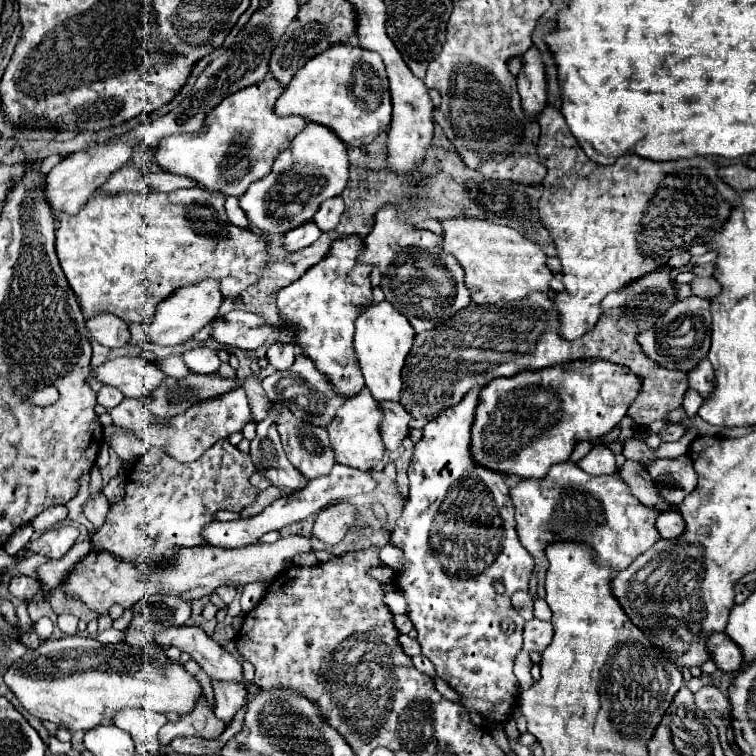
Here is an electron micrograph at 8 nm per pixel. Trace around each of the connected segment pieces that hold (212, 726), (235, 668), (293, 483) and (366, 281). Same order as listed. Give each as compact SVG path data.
M202 698L202 704L194 708L190 716L182 716L178 722L168 722L160 732L158 740L160 746L168 746L178 736L200 736L208 740L216 740L224 734L226 726L212 714L212 708L208 706L206 698Z
M160 626L154 632L154 638L166 648L176 646L182 652L188 652L210 676L210 680L244 684L244 670L240 662L218 642L206 636L200 626Z
M272 402L268 416L256 426L256 438L250 442L250 456L254 460L254 466L260 472L264 472L270 478L270 482L282 490L282 494L288 494L296 492L298 488L304 488L308 482L286 458L274 422L280 414L282 414L282 404Z
M360 234L334 240L328 254L316 266L278 292L282 322L294 324L302 330L298 334L298 346L302 346L302 352L336 384L336 392L348 396L354 396L364 386L354 352L354 320L358 312L372 302L372 264L358 262L364 248L364 238Z

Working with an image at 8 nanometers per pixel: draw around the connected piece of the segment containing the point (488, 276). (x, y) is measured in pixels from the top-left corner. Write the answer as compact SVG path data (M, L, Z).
M444 220L444 250L452 254L466 272L466 288L476 304L522 300L532 292L550 292L554 272L546 266L548 256L530 240L508 226L486 220Z

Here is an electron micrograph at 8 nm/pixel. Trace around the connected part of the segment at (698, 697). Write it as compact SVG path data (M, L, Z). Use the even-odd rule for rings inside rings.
M704 686L702 690L698 690L694 694L694 700L696 700L696 706L702 710L702 712L718 712L724 726L728 726L728 716L732 712L732 704L730 700L720 692L718 686Z

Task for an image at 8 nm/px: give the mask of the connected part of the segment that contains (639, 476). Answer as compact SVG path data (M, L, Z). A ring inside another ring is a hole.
M626 460L624 466L618 470L618 474L622 476L622 480L626 480L634 492L634 496L646 504L648 508L654 508L658 512L670 512L670 510L676 510L676 506L668 504L658 488L654 486L654 482L650 480L650 474L646 468L642 468L642 464L638 462L632 462L632 460Z

